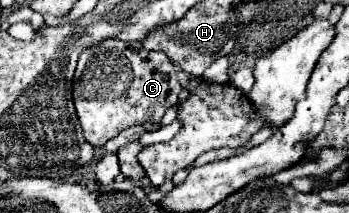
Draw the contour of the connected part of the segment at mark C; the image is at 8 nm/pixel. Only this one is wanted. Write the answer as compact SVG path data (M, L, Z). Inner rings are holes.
M118 39L102 41L86 49L74 75L74 107L84 131L84 137L94 147L104 147L106 141L132 125L160 123L166 109L178 103L180 81L176 65L160 51L146 51L138 41L124 43Z

